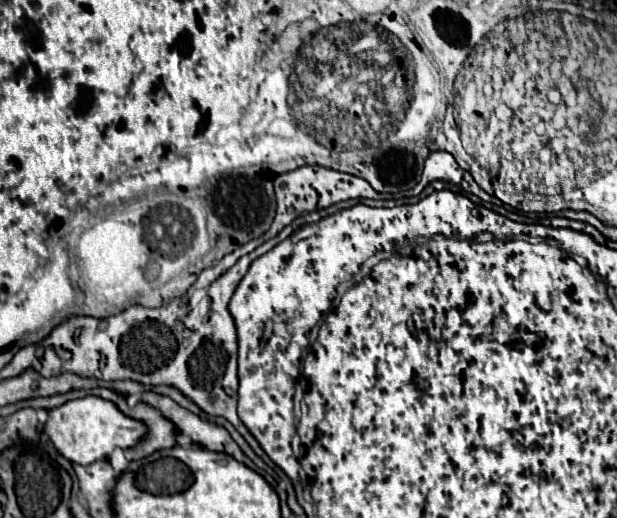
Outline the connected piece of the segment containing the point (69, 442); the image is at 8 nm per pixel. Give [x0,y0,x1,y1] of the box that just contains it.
[45,397,147,465]

